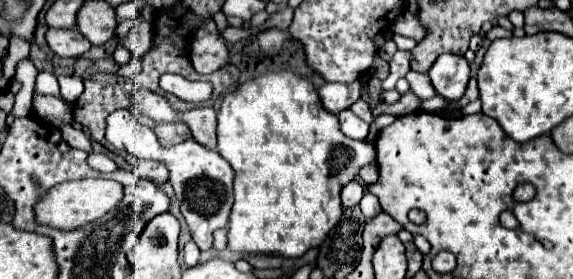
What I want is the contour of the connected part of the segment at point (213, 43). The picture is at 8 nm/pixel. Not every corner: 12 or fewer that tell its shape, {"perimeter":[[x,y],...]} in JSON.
{"perimeter":[[212,19],[194,33],[190,59],[202,75],[230,61]]}

